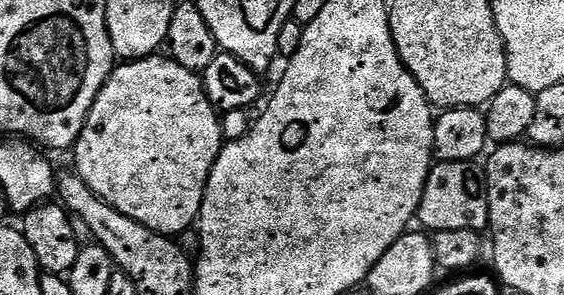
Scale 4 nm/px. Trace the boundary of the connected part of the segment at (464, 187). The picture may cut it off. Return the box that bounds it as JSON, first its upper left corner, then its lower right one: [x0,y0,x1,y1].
[417,160,489,233]

